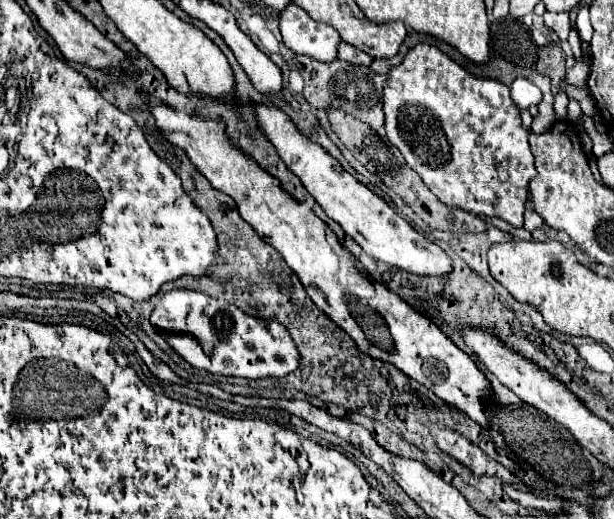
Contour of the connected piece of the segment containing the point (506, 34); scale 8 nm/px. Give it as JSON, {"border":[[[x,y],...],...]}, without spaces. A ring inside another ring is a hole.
{"border":[[[503,18],[503,20],[495,20],[491,22],[491,56],[485,64],[473,64],[467,62],[465,56],[461,56],[455,48],[447,46],[445,54],[455,60],[457,64],[461,64],[465,70],[469,70],[473,76],[483,76],[483,78],[495,78],[499,82],[505,82],[507,86],[519,78],[519,76],[531,76],[535,72],[535,62],[537,62],[537,44],[531,36],[531,30],[523,24],[523,20],[519,18]]]}

